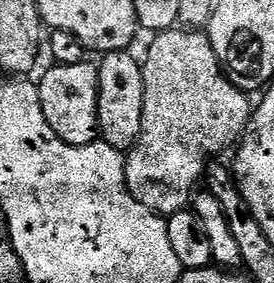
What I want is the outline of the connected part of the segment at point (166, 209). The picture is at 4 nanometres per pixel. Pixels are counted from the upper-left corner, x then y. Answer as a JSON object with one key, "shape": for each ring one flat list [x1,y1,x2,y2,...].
{"shape":[[177,27,155,34,151,40,148,54,142,57,146,87,146,99,142,103,142,131,134,147,128,150,124,166,128,195,135,199,136,204,150,207,150,211,161,215,171,215,189,208,209,160,220,155,223,149,231,150,243,137,254,105,248,102,249,94,228,78,218,55,214,55,207,32]]}

